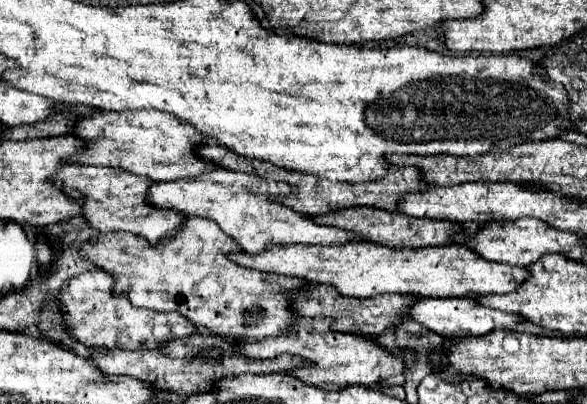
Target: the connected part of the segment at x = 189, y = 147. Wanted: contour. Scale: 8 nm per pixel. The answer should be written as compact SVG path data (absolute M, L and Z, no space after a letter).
M95 111L89 117L79 119L75 123L73 135L83 137L87 141L87 149L75 155L75 163L79 165L103 165L103 167L119 167L129 173L137 173L149 177L153 181L175 181L175 179L193 179L201 177L207 171L219 169L219 165L211 161L203 161L195 149L209 141L203 137L199 129L193 125L183 125L175 121L169 113L159 111Z

